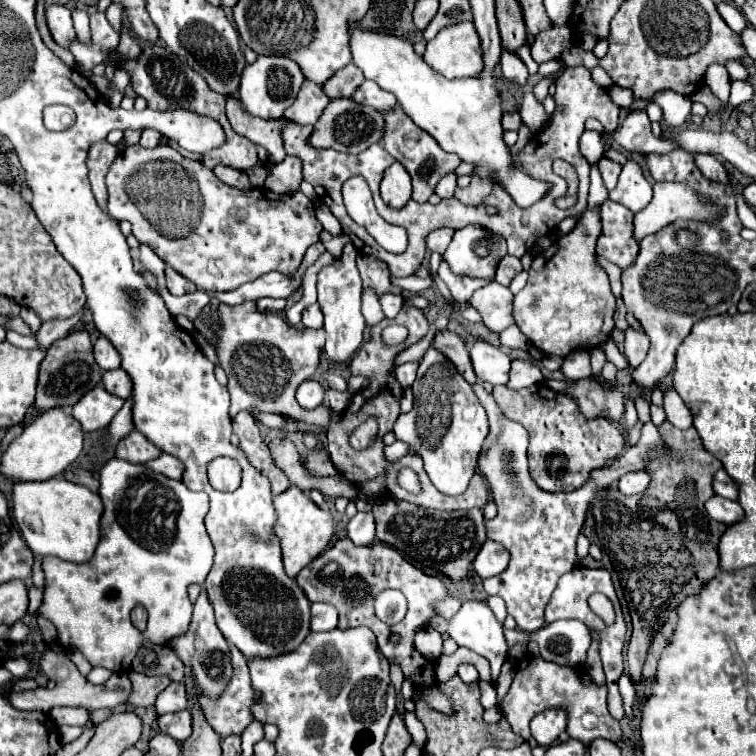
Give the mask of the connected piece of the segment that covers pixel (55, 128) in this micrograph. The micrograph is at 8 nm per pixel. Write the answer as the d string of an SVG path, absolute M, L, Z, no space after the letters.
M47 106L43 110L43 124L51 132L61 132L69 126L73 126L73 110L69 106Z

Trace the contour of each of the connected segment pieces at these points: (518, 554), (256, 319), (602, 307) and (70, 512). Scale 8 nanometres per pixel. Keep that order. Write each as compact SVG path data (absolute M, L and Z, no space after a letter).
M481 382L473 384L473 392L477 394L481 406L487 410L489 416L489 436L485 438L483 450L479 454L479 472L489 482L493 502L497 504L497 516L485 522L487 538L503 544L511 554L507 570L499 576L483 580L483 586L489 596L501 596L505 600L507 612L517 620L519 630L535 632L545 624L543 610L557 586L557 580L577 564L575 540L585 524L595 494L613 486L627 472L645 470L649 464L649 454L653 450L665 452L665 446L661 434L657 432L657 426L653 422L647 422L641 430L639 444L627 448L621 458L609 462L605 468L593 470L589 480L581 488L557 494L545 492L537 488L535 480L529 474L529 432L525 432L521 424L503 416L501 408L493 400L493 394L487 392Z
M219 304L219 336L215 338L217 364L225 370L231 394L231 416L247 410L249 406L259 408L261 412L273 412L279 416L299 418L305 424L315 424L326 430L330 423L341 418L341 413L327 409L320 404L314 413L301 408L295 400L297 386L311 378L319 366L323 350L323 328L307 330L287 324L287 320L277 312L259 312L255 304L227 306Z
M587 208L577 224L581 224L581 232L571 230L559 236L551 248L535 256L527 286L513 302L513 318L529 342L545 354L561 358L577 346L599 346L615 328L615 296L595 254L597 236L601 234L599 208Z
M63 476L45 482L15 482L13 484L13 512L21 534L33 554L57 556L67 562L89 562L99 538L103 500L89 488L73 484Z

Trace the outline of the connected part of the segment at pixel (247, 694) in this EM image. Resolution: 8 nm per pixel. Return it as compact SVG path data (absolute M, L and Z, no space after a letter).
M231 646L231 664L233 664L233 678L225 690L225 694L219 700L209 700L201 694L201 706L207 714L209 724L215 728L219 736L229 734L241 734L245 726L253 720L249 706L255 702L257 696L251 688L249 680L249 668L245 656L237 652L237 648Z

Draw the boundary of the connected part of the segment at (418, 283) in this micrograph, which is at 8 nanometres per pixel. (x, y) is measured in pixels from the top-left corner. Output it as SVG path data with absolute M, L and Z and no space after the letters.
M409 276L409 278L391 278L393 284L401 286L403 290L409 290L413 294L421 294L423 290L427 290L433 282L429 278L419 278L419 276Z

